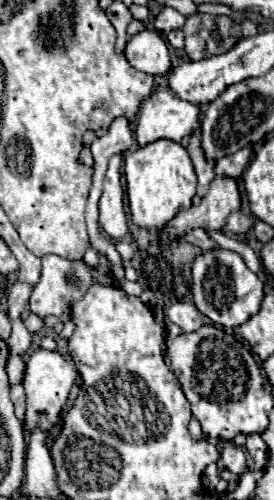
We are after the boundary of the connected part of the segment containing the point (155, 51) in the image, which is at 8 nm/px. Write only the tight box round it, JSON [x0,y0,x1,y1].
[125,28,171,74]

